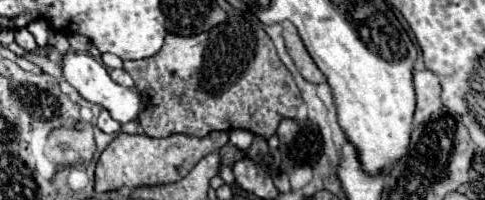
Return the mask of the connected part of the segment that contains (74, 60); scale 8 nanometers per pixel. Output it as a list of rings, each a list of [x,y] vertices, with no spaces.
[[[67,51],[63,55],[63,63],[61,63],[61,69],[63,69],[63,77],[65,81],[75,87],[79,91],[79,95],[83,99],[87,99],[89,103],[95,103],[95,105],[101,105],[103,109],[107,109],[111,113],[111,117],[119,123],[127,123],[127,121],[133,121],[139,111],[145,107],[145,99],[139,95],[137,89],[127,89],[127,87],[121,87],[117,85],[103,63],[99,63],[95,57],[87,55],[87,53],[75,53],[75,51]]]

